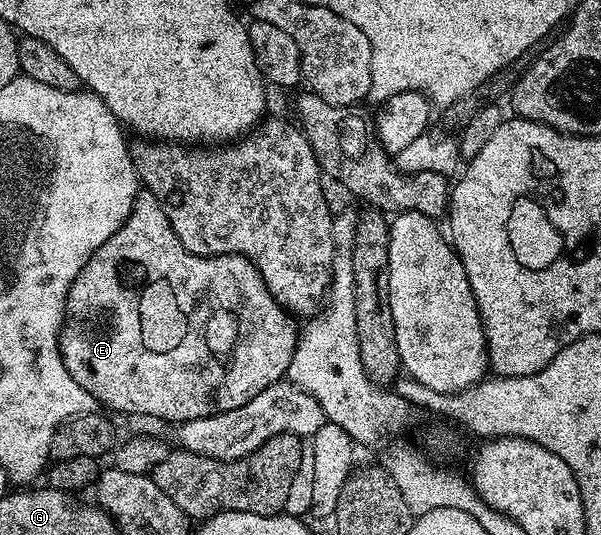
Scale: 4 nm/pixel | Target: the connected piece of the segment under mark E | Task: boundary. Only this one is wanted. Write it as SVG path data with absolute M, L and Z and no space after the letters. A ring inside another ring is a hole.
M141 188L122 227L118 227L118 231L114 231L114 235L110 235L110 239L106 239L106 243L102 243L94 255L90 255L86 267L82 267L78 279L74 279L70 287L64 304L64 326L60 329L60 358L66 363L70 375L74 375L73 382L78 383L79 388L86 387L86 391L90 391L90 395L94 395L96 402L105 410L117 409L120 413L137 413L140 417L157 417L160 421L179 423L202 419L222 411L234 411L234 407L250 403L258 391L266 391L266 387L281 380L287 374L290 359L296 350L298 325L296 329L295 323L288 310L276 302L264 280L258 276L255 261L237 253L203 257L186 251L178 235L174 235L170 219L166 219L166 211L162 211L158 199L154 199L150 190Z

